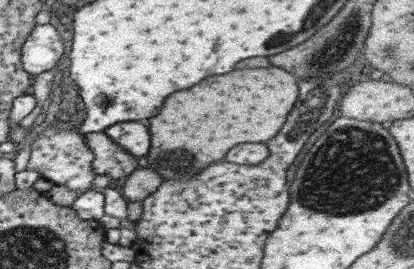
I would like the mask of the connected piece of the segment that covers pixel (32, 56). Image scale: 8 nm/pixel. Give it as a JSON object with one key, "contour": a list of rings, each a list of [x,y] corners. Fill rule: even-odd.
{"contour":[[[49,23],[37,24],[31,29],[21,46],[20,60],[22,69],[34,76],[44,71],[54,71],[57,61],[59,61],[59,57],[63,53],[65,53],[65,47],[63,47],[61,37],[57,34],[57,29]]]}

